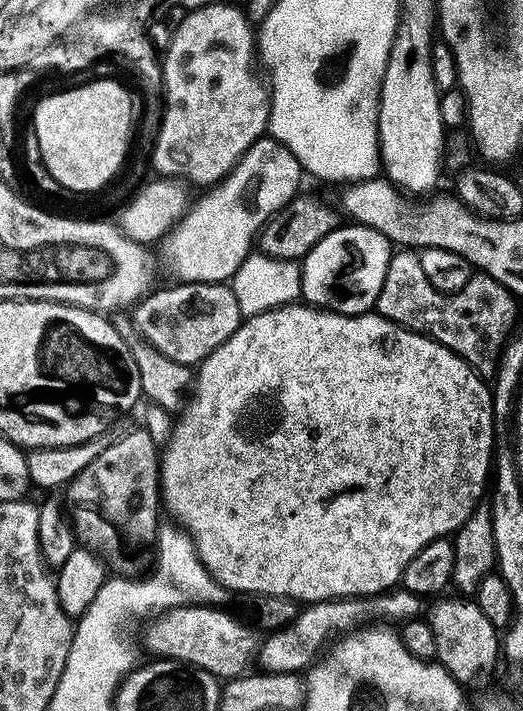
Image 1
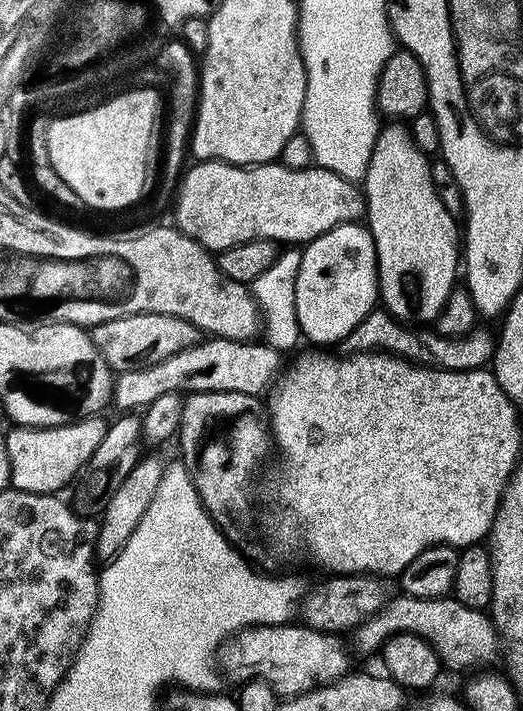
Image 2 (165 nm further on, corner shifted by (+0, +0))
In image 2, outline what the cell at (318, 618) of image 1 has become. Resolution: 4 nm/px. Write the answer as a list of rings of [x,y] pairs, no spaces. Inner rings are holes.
[[[396,594],[380,612],[375,612],[369,620],[363,620],[354,629],[356,648],[362,655],[379,653],[384,644],[394,634],[413,632],[418,634],[435,650],[441,665],[452,672],[468,672],[483,669],[496,656],[498,637],[496,626],[481,609],[471,608],[455,598],[427,600]]]

